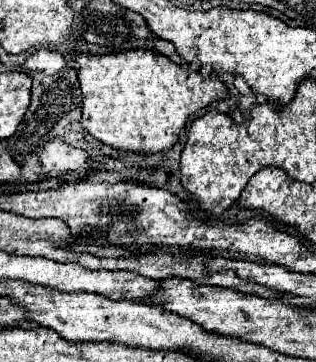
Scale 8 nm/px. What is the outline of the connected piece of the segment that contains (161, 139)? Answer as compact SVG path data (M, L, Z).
M153 51L79 55L77 75L83 93L83 129L119 151L145 155L169 151L179 141L187 119L217 101L213 89L217 79L205 79L199 71L173 65Z

